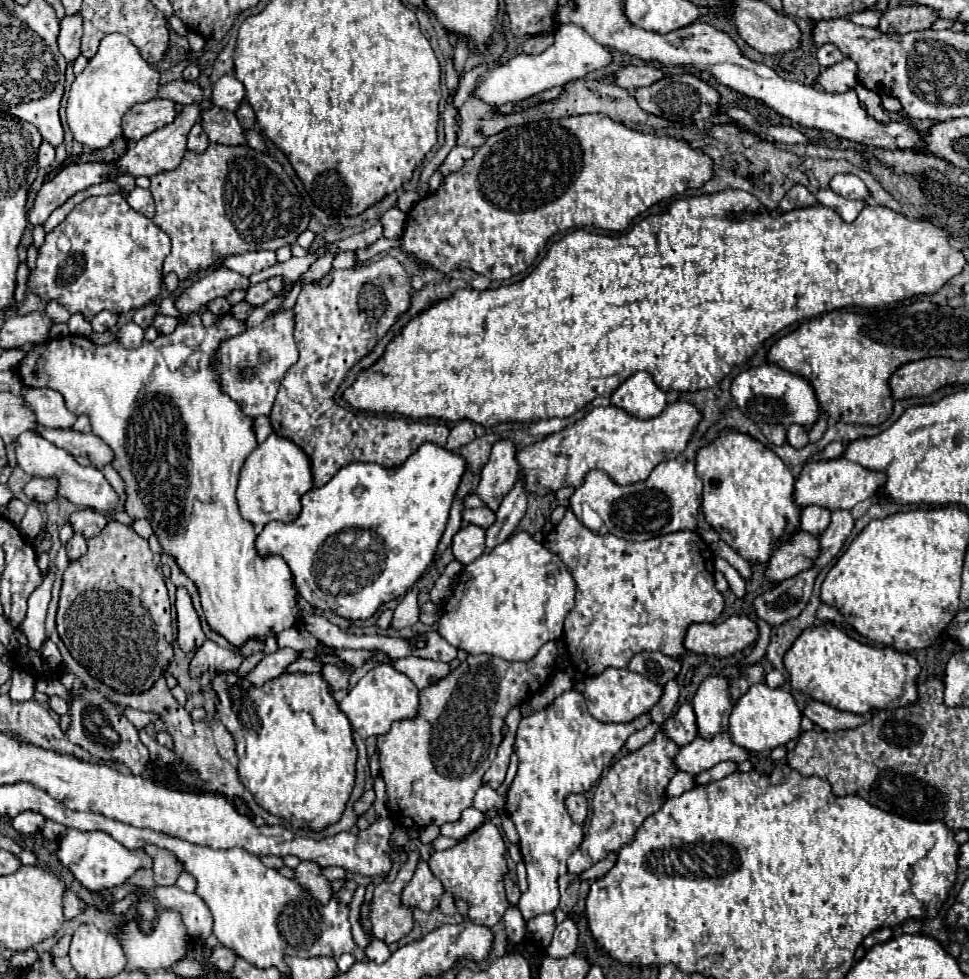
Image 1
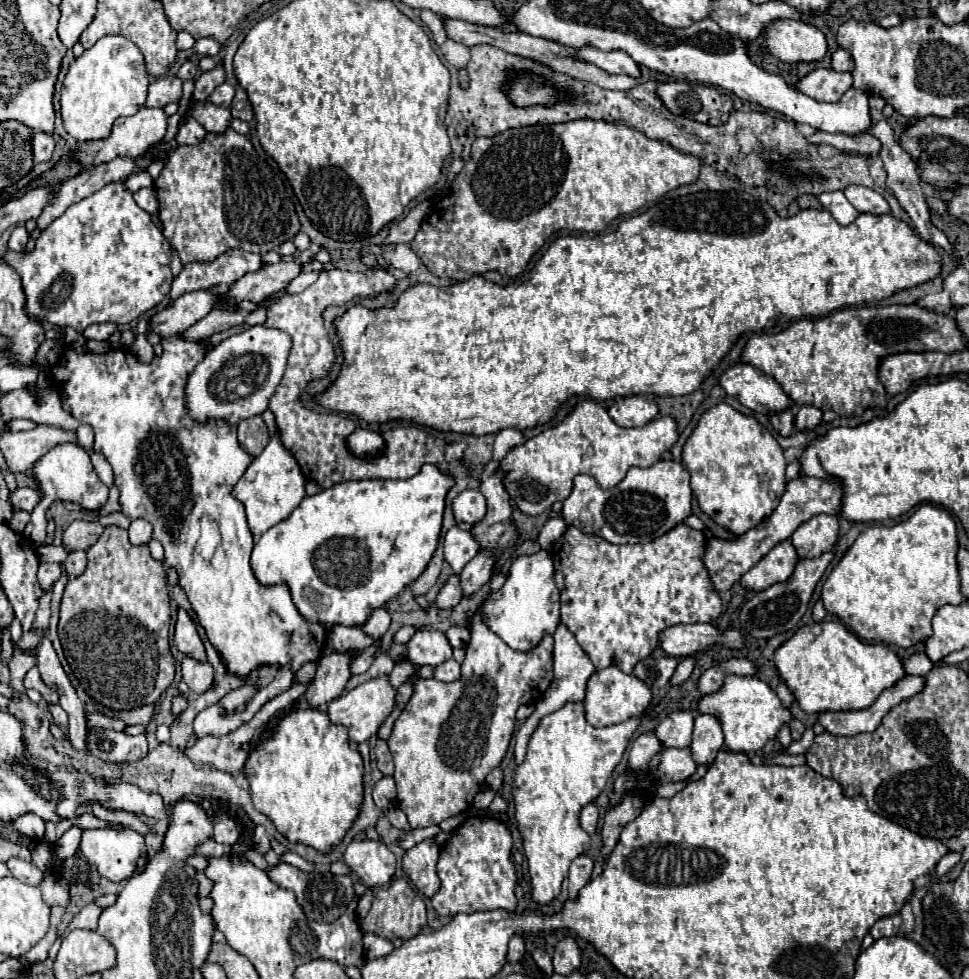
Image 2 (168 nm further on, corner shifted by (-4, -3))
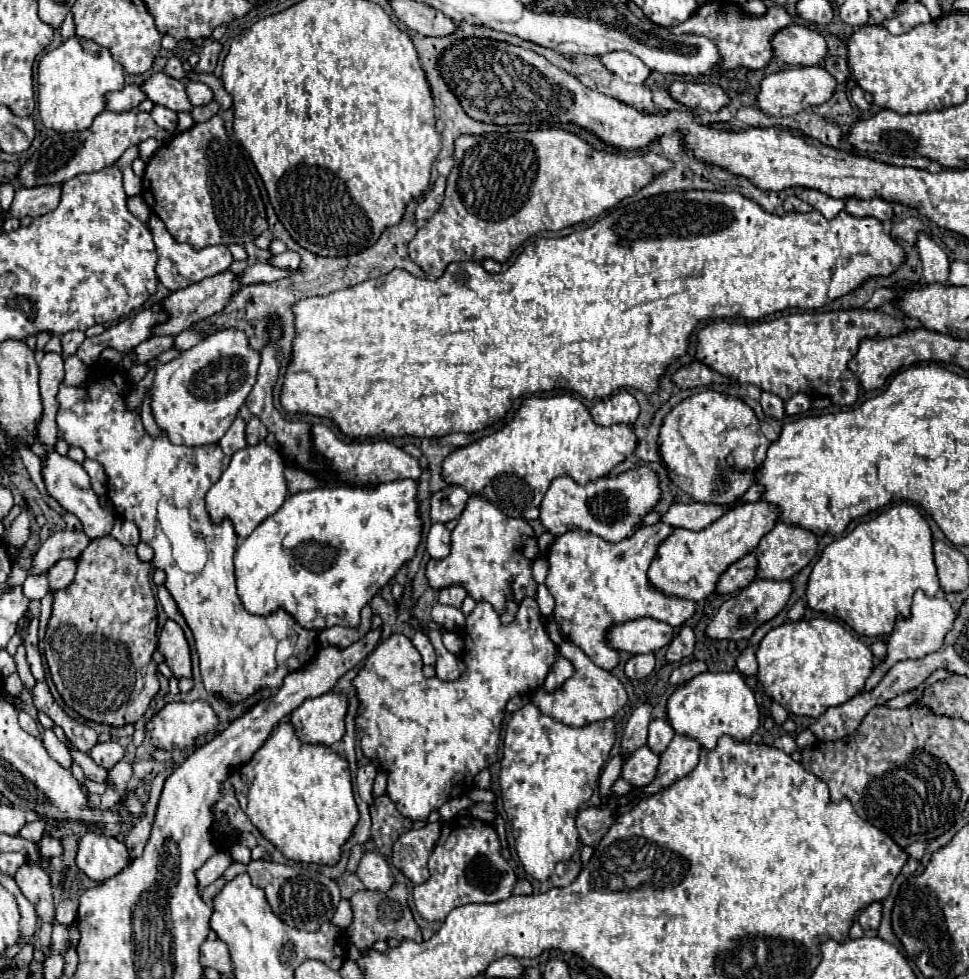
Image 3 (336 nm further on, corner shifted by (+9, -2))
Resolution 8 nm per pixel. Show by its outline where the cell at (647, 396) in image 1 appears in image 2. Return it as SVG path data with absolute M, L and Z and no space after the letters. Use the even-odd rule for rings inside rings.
M630 395L614 399L614 403L608 407L608 413L622 427L642 427L656 419L660 411L652 397Z

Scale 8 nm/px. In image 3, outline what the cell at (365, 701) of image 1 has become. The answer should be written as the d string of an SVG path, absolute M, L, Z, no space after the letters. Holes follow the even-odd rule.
M327 692L317 698L307 698L289 714L289 720L301 742L331 746L343 738L345 710L345 698L337 692Z

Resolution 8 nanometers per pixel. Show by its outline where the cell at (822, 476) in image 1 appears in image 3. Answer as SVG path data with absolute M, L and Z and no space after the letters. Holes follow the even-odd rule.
M759 500L729 510L717 522L709 524L699 532L673 528L673 532L659 544L657 556L653 558L647 570L649 584L667 596L677 596L693 602L705 600L715 590L719 576L733 562L737 562L739 558L757 548L759 540L775 526L777 516L779 510L775 506Z

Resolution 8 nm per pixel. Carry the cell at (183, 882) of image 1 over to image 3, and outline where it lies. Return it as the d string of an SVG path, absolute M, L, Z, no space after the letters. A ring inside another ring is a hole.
M217 852L211 860L207 860L207 864L203 864L203 868L199 868L197 872L199 888L207 888L209 884L213 884L231 864L233 864L233 858L229 852Z

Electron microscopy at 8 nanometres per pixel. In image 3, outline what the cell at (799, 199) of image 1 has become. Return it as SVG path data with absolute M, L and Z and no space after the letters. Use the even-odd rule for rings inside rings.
M789 196L789 198L785 200L783 208L785 208L785 212L811 212L811 210L813 210L807 202L799 200L797 196Z

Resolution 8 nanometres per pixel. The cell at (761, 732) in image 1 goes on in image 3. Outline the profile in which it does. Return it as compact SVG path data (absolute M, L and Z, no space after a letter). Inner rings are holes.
M737 672L697 674L667 698L665 710L671 728L681 736L697 740L705 750L713 750L721 736L749 740L759 726L759 708L755 696Z

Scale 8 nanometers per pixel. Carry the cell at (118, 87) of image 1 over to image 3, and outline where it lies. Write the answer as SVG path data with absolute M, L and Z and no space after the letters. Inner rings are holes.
M71 36L61 46L45 52L37 68L37 104L43 126L55 132L89 128L93 118L105 110L105 94L123 90L123 76L123 66L111 60L111 52L87 38Z

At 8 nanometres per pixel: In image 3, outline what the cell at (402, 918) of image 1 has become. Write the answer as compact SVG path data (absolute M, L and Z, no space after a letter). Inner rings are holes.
M393 884L387 892L371 892L371 890L357 892L351 898L351 906L353 906L355 918L353 918L353 924L347 928L347 936L361 952L367 952L375 942L389 940L389 938L423 942L421 928L413 920L413 914L407 906L407 888L405 888L405 884Z

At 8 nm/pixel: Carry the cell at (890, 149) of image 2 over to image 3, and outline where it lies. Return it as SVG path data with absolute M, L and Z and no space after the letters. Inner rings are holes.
M919 234L917 252L919 252L921 262L923 262L923 282L925 284L933 284L933 282L947 284L949 258L943 252L943 248L939 248L929 236Z

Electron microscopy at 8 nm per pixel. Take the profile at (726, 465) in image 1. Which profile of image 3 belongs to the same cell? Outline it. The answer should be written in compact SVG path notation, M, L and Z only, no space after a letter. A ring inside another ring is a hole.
M705 390L681 400L663 418L661 430L659 430L659 454L663 464L667 466L669 478L699 502L715 502L715 504L735 502L753 484L751 472L759 468L759 464L763 464L767 446L769 446L769 440L759 430L759 420L755 412L739 396L727 396L715 390ZM729 454L735 458L735 470L731 470L725 464L725 458Z

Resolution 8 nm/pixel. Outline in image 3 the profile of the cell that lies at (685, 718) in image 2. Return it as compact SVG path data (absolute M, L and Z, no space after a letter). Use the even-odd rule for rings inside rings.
M653 720L647 730L647 746L655 754L661 754L667 748L667 744L673 740L673 736L675 736L675 732L667 724L667 720Z

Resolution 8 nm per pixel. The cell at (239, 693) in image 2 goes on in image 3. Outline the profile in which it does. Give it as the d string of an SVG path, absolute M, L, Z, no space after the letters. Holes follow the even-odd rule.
M203 700L189 702L189 704L187 702L169 702L145 722L145 732L151 738L151 744L155 748L177 752L177 750L191 748L199 736L213 734L217 730L217 726L219 726L219 720L207 702L203 702Z

